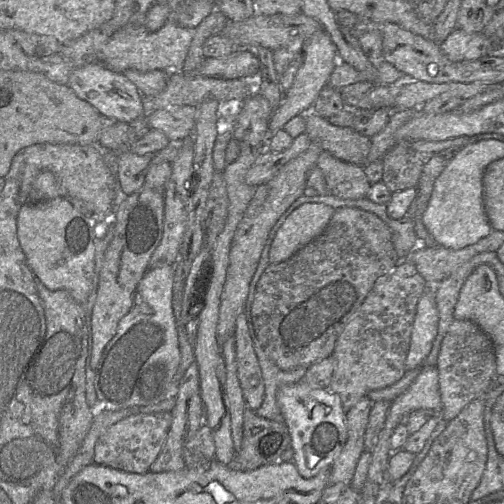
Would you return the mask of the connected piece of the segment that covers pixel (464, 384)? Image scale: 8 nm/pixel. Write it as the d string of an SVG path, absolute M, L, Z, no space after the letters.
M454 319L442 340L437 369L442 403L439 415L441 419L450 422L468 403L483 396L497 377L491 338L476 323Z

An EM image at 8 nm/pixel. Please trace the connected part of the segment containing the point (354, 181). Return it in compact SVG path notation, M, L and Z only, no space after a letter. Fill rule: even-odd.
M322 151L316 167L324 175L329 194L341 199L353 200L367 197L371 183L363 165L345 162L327 151Z

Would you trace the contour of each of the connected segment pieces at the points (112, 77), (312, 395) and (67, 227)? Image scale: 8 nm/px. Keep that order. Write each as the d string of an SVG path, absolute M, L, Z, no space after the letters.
M88 63L71 71L67 84L82 100L92 105L101 116L132 124L143 116L143 95L123 73L101 63Z
M298 382L282 386L277 392L277 403L290 433L293 462L300 475L309 479L331 467L347 440L348 432L346 410L339 395Z
M67 197L36 204L26 203L17 215L17 236L26 261L50 290L64 290L85 305L93 285L95 219L78 210Z

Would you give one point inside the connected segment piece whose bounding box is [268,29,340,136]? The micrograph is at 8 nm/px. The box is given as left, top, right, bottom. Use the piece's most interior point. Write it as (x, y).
(320, 54)

